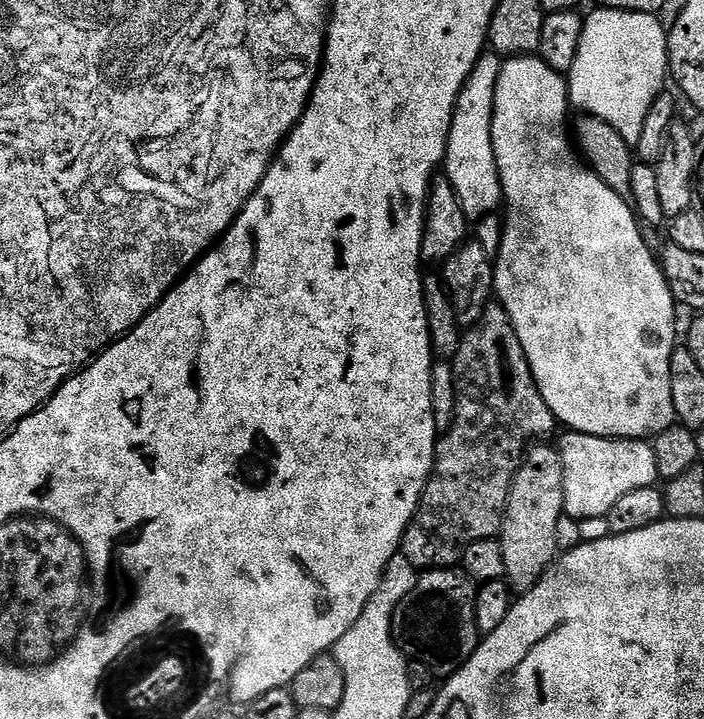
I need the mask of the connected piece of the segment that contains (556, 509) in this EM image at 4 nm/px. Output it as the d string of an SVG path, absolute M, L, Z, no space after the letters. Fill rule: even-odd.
M537 443L525 451L508 491L504 520L500 524L498 539L502 546L504 575L507 583L520 594L533 588L553 567L558 556L554 533L558 518L564 515L564 471L559 451L544 444L547 443Z

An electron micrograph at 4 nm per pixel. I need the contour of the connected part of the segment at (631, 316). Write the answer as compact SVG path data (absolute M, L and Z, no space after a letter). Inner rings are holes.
M536 54L514 56L505 59L500 65L498 86L494 94L492 141L496 165L500 171L502 204L504 208L508 207L508 213L504 216L504 233L500 236L500 249L494 252L494 296L512 320L514 330L522 342L522 350L530 362L534 382L546 406L550 406L557 421L565 429L591 436L611 436L617 440L648 440L655 437L657 432L665 432L677 423L674 398L670 394L670 358L672 351L678 347L678 305L660 268L659 259L654 252L652 256L643 234L640 233L641 225L631 203L625 197L614 194L614 190L610 190L610 186L606 186L606 182L602 182L602 178L598 178L598 174L594 174L578 155L570 139L568 81L561 73L559 76L551 66L553 67L547 59Z

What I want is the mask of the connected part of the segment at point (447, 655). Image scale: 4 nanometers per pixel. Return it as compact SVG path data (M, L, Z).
M452 566L421 571L410 594L396 604L392 615L393 642L409 661L425 664L439 678L453 676L482 639L476 625L476 589L477 585L463 571Z

